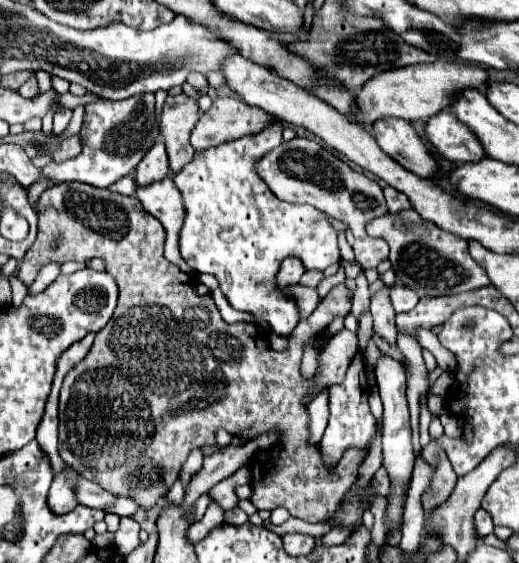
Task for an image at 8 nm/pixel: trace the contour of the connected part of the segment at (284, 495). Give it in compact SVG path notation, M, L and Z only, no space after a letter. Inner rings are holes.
M57 183L37 199L39 233L33 247L21 259L17 271L19 281L29 287L47 263L83 263L85 259L101 257L107 263L107 273L115 277L119 287L119 303L113 319L97 333L89 355L65 375L59 399L61 459L103 489L129 495L141 507L153 507L157 499L171 489L189 451L215 443L217 429L225 429L245 441L257 439L267 431L277 431L277 443L252 456L251 503L257 509L269 511L285 507L293 517L311 523L327 521L357 481L359 465L367 457L369 445L365 449L347 449L335 467L327 467L321 449L309 443L309 411L305 399L345 379L345 371L357 351L357 337L347 329L333 335L317 353L315 375L303 379L301 357L297 353L273 351L269 341L259 335L255 323L225 323L207 287L163 257L165 229L153 215L143 211L139 203L137 197L121 197L109 189L85 183Z

